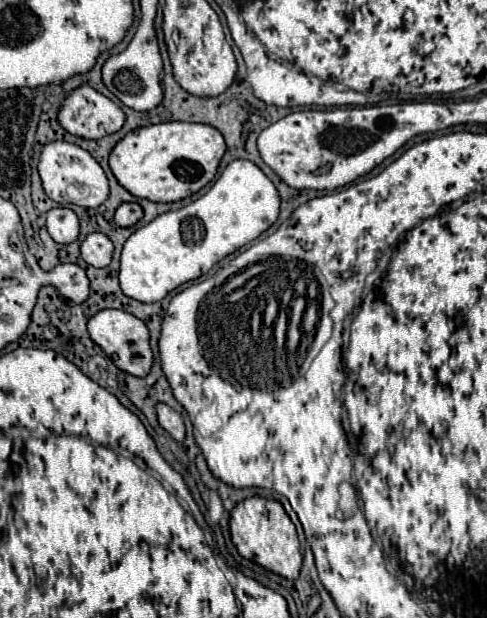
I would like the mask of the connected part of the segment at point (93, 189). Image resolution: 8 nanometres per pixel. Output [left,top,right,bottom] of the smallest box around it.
[37,141,109,209]

